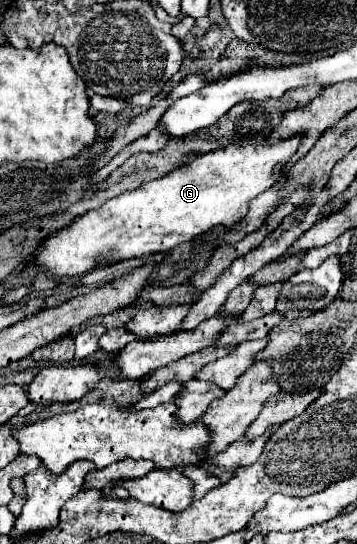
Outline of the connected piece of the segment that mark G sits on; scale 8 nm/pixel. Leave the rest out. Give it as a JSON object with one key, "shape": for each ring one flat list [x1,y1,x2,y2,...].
{"shape":[[301,133,273,145,231,143,199,155,161,179,109,199,99,209,85,213,69,227,57,231,43,243,35,263,55,277,73,277,99,267,105,257,117,263,149,253,167,253,175,245,193,241,219,225,233,229,247,215,251,199,279,181,283,167,299,149,299,141]]}

